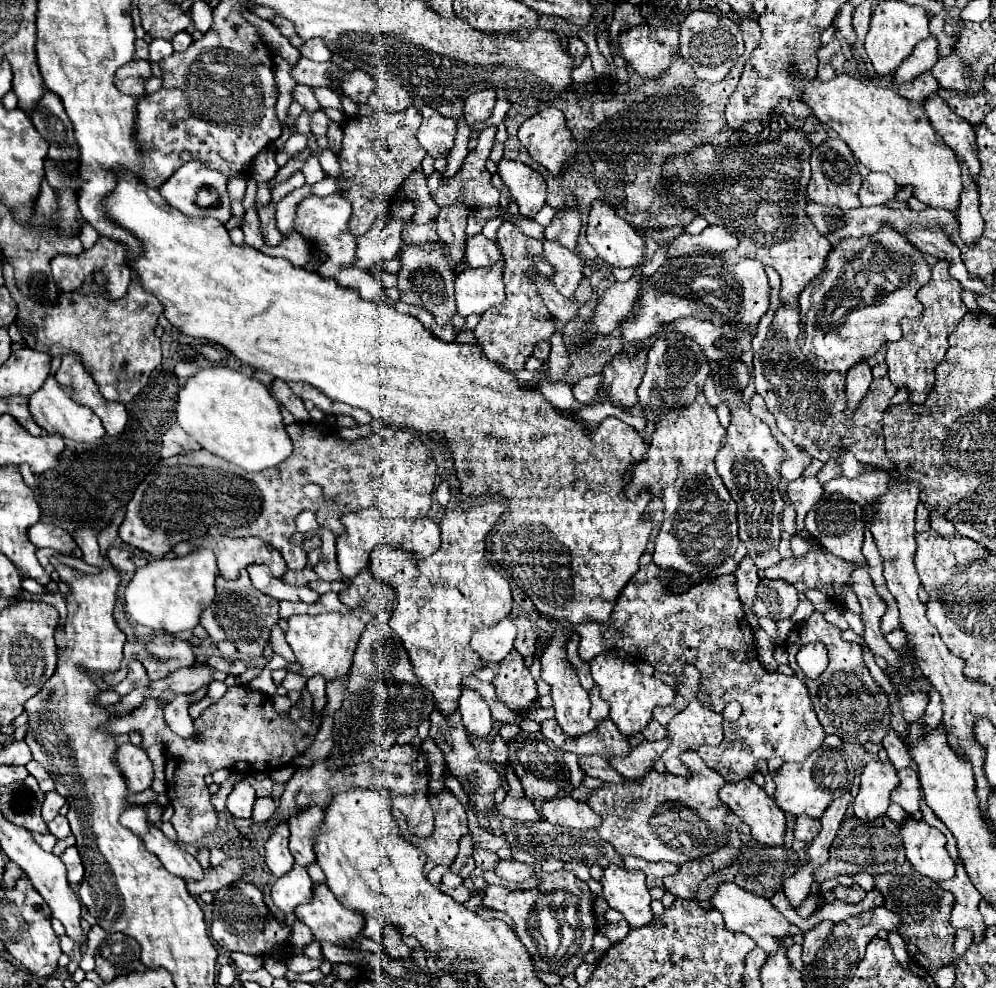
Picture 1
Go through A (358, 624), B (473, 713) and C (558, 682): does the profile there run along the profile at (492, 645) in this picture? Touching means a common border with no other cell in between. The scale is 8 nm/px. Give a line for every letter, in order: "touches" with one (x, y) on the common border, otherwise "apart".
A: apart
B: apart
C: apart

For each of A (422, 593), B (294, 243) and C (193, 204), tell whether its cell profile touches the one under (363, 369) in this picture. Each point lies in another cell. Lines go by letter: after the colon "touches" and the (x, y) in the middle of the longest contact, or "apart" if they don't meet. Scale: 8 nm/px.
A: touches (504, 509)
B: touches (286, 259)
C: touches (187, 215)

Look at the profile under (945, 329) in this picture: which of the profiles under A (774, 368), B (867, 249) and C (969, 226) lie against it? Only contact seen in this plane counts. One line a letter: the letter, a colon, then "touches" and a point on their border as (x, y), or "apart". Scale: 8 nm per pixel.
A: touches (892, 382)
B: touches (912, 318)
C: apart

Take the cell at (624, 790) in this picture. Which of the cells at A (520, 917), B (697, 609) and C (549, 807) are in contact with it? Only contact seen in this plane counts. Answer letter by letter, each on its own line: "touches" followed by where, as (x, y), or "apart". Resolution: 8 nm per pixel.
A: apart
B: touches (708, 766)
C: touches (595, 812)

